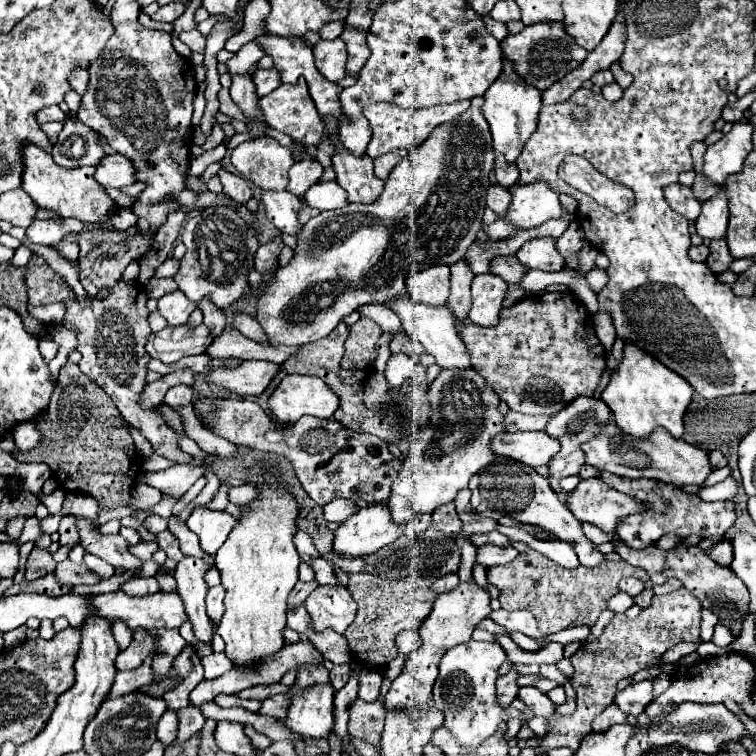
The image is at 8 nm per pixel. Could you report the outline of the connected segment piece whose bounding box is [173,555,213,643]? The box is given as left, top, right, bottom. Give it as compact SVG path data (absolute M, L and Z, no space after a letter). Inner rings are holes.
M185 555L173 573L177 581L177 593L185 603L185 611L189 615L189 621L193 623L193 633L201 641L211 641L213 637L213 625L205 611L205 595L209 591L205 583L205 573L209 565L199 557Z

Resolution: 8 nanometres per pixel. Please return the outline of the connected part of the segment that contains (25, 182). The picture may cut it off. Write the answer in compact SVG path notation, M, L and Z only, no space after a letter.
M27 143L21 147L23 155L23 175L21 175L21 189L33 199L37 207L53 209L61 217L77 217L83 223L103 223L109 219L109 211L115 207L115 201L95 183L93 173L95 167L77 167L77 169L65 169L59 167L51 153L43 151L41 147Z

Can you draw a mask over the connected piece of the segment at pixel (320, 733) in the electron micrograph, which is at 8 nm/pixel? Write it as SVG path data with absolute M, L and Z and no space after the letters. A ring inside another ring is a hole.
M319 685L303 695L295 695L287 711L285 727L303 739L325 739L333 729L333 695L331 685Z

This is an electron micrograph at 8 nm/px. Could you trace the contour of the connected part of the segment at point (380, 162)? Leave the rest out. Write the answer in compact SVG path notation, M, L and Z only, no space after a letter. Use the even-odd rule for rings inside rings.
M399 149L399 151L393 151L393 153L385 153L385 155L381 155L381 157L375 157L375 159L373 159L373 163L375 163L375 175L385 181L385 179L389 177L389 173L393 171L393 167L395 167L407 153L409 153L407 149Z

